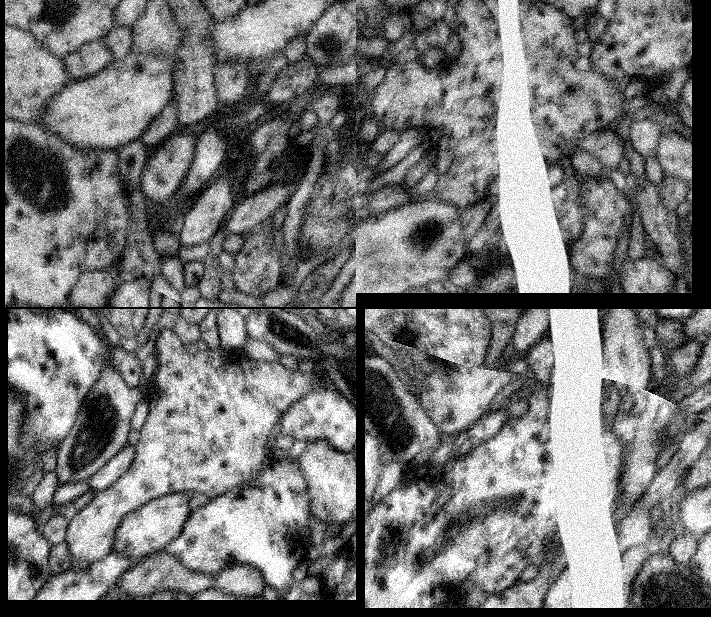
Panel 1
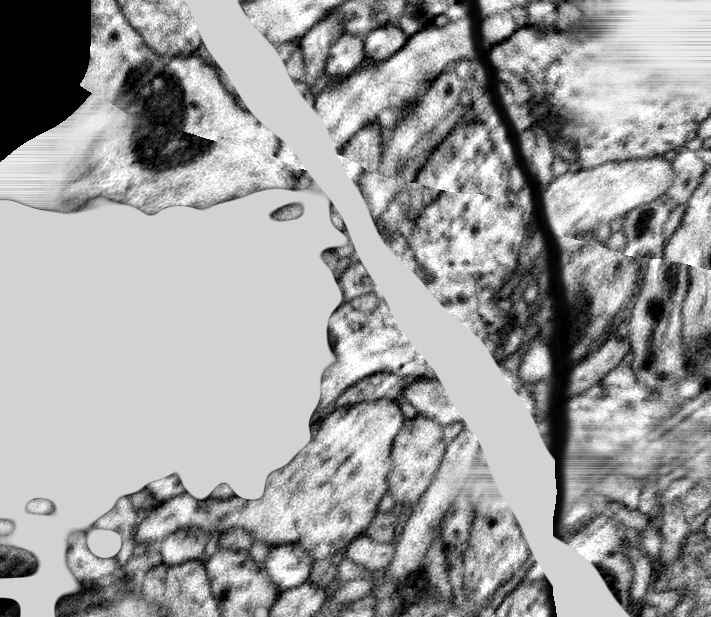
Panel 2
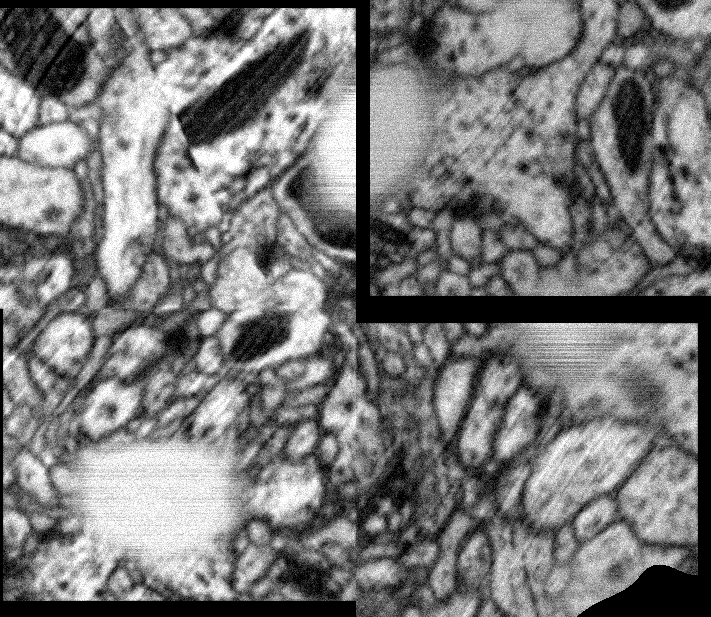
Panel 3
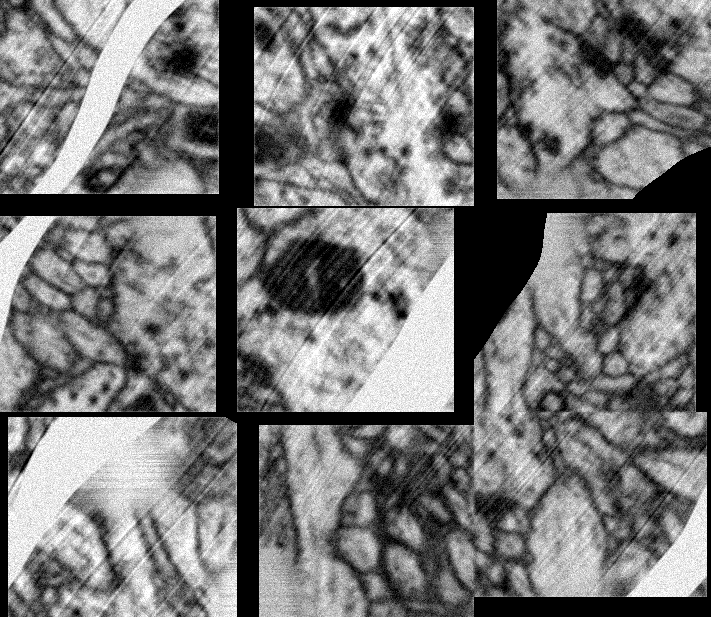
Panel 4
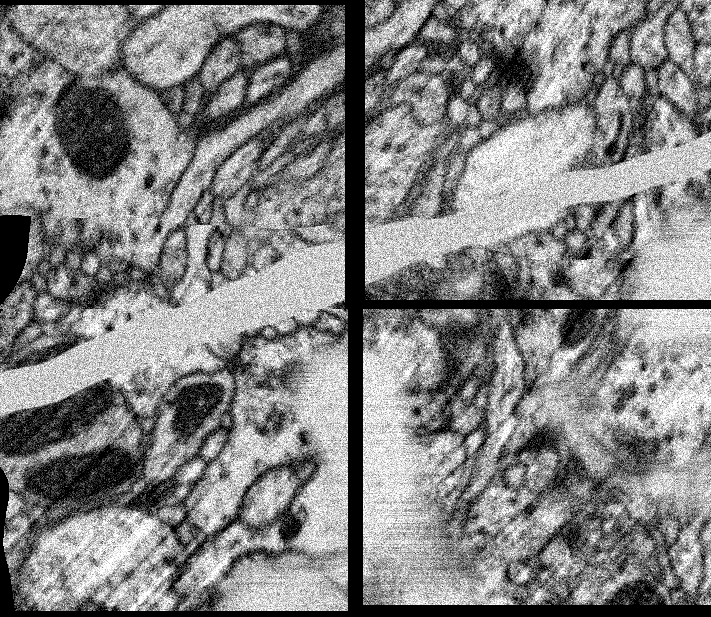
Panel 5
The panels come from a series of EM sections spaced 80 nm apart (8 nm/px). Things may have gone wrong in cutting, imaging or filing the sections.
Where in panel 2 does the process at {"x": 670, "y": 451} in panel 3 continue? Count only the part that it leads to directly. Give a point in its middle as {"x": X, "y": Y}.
{"x": 170, "y": 6}

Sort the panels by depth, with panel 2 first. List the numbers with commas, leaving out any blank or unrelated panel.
2, 5, 4, 1, 3

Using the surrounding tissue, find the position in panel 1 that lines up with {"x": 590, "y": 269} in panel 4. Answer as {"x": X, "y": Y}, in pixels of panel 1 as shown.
{"x": 442, "y": 0}

